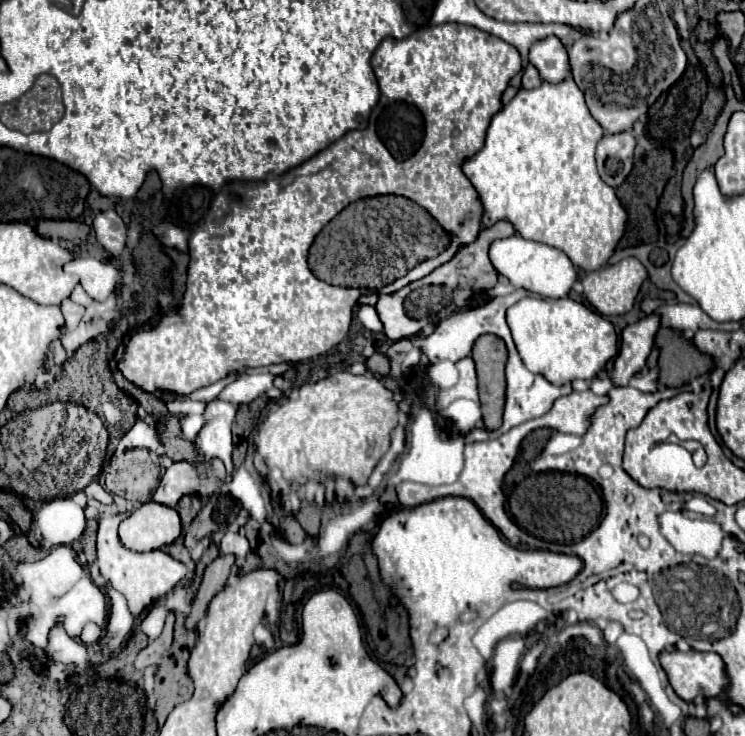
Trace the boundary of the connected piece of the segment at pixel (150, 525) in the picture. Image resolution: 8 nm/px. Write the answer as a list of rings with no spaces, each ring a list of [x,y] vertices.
[[[159,502],[139,506],[119,524],[119,540],[133,552],[151,552],[171,544],[181,534],[181,520],[175,508]]]

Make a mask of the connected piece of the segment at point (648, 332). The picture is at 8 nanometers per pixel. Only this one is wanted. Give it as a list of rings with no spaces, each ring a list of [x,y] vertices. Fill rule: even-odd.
[[[651,314],[635,324],[629,324],[621,334],[621,356],[615,358],[615,370],[611,376],[613,386],[627,386],[629,378],[635,376],[647,362],[653,348],[653,336],[659,330],[657,314]]]

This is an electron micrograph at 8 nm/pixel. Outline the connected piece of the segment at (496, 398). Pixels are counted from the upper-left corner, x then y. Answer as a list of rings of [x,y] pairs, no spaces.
[[[483,334],[475,340],[471,358],[479,378],[483,424],[487,430],[497,430],[501,426],[505,404],[505,342],[495,334]]]

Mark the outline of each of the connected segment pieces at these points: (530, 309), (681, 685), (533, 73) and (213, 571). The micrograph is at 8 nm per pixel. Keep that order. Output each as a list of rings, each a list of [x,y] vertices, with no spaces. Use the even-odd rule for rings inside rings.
[[[523,298],[507,310],[507,324],[525,366],[557,386],[577,378],[595,378],[607,360],[617,354],[617,334],[613,324],[571,298]]]
[[[697,650],[661,652],[659,662],[661,662],[663,670],[667,672],[669,684],[673,686],[675,694],[685,702],[691,702],[697,696],[721,698],[723,692],[725,692],[725,686],[729,684],[729,678],[725,678],[725,664],[723,664],[721,656],[713,654],[713,652],[697,652]]]
[[[527,66],[525,68],[525,72],[523,72],[523,78],[521,78],[521,88],[527,88],[527,90],[531,90],[531,88],[537,88],[541,84],[541,78],[539,78],[539,72],[535,70],[535,66]]]
[[[219,558],[217,562],[211,562],[207,566],[207,574],[201,582],[201,588],[197,590],[195,594],[195,600],[193,600],[193,610],[191,610],[191,618],[201,618],[207,610],[207,604],[211,602],[211,598],[223,590],[225,582],[227,582],[227,576],[229,576],[229,568],[231,568],[231,562],[223,562],[223,558]]]

